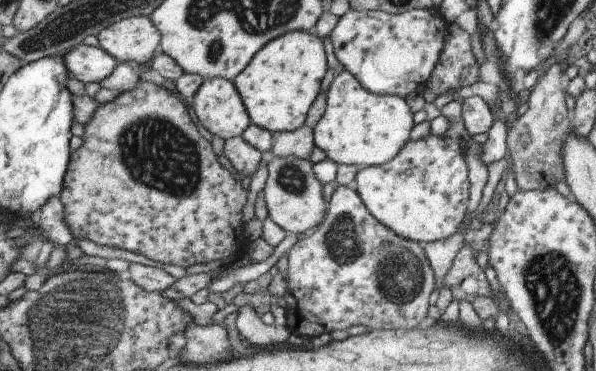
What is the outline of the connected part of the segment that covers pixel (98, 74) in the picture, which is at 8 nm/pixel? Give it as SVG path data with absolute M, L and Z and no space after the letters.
M82 43L72 46L72 49L61 57L68 74L83 83L102 82L118 63L100 47Z

